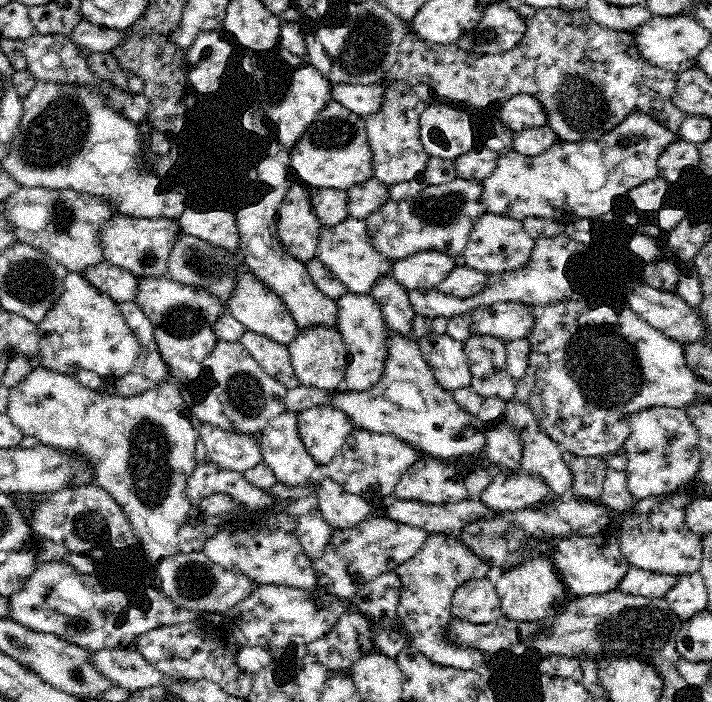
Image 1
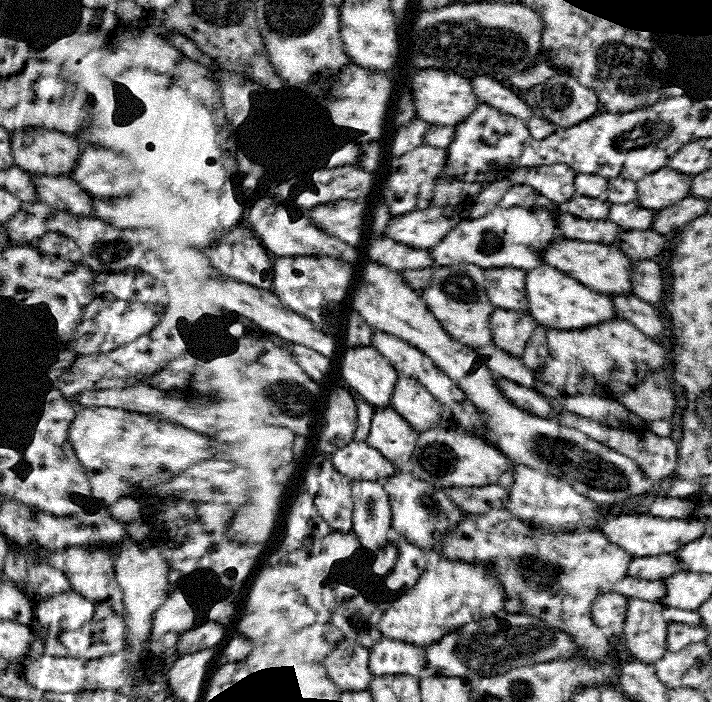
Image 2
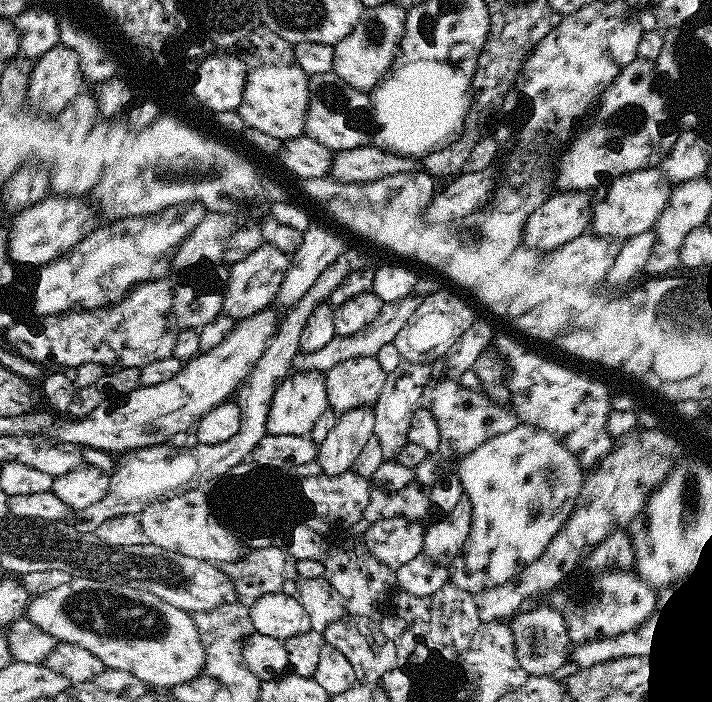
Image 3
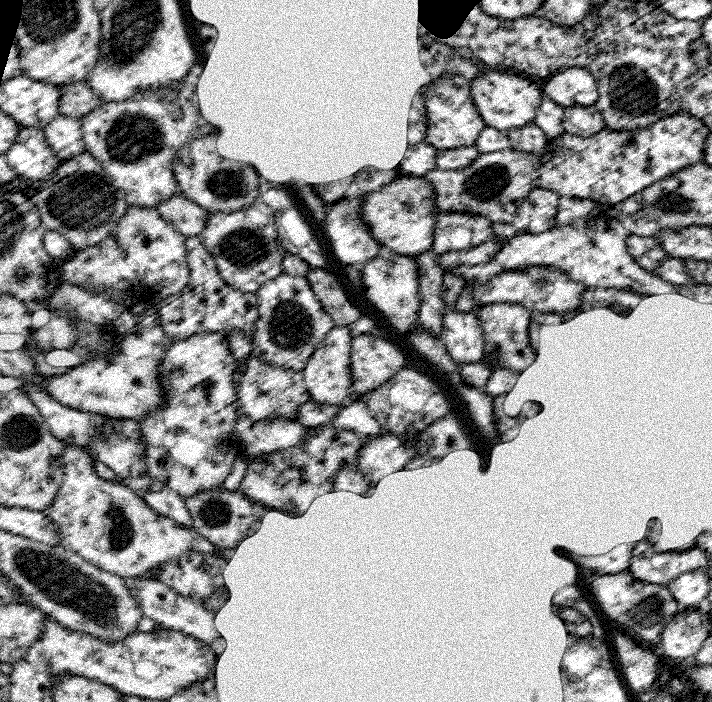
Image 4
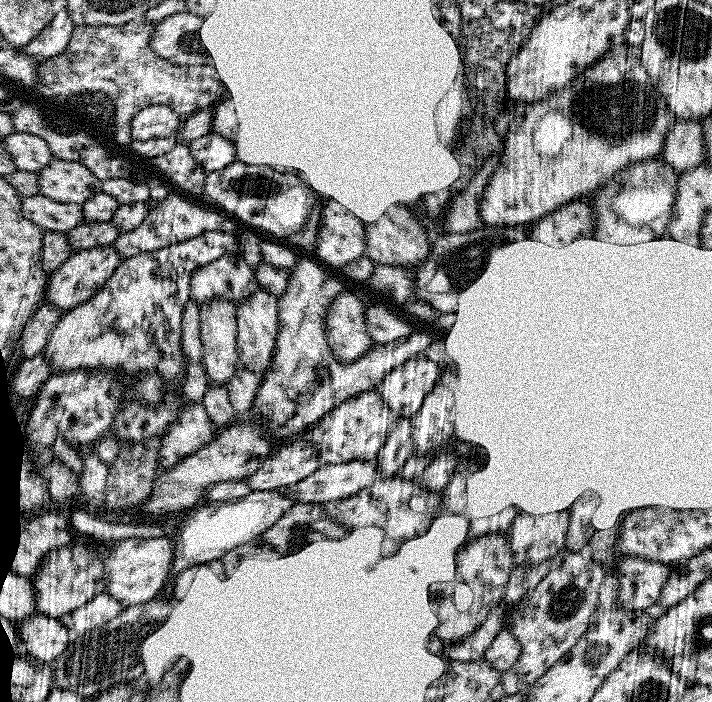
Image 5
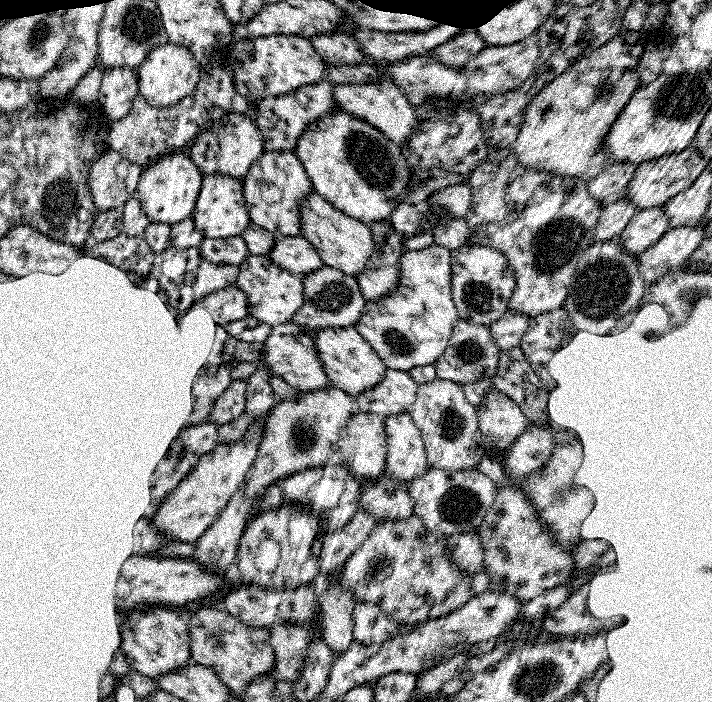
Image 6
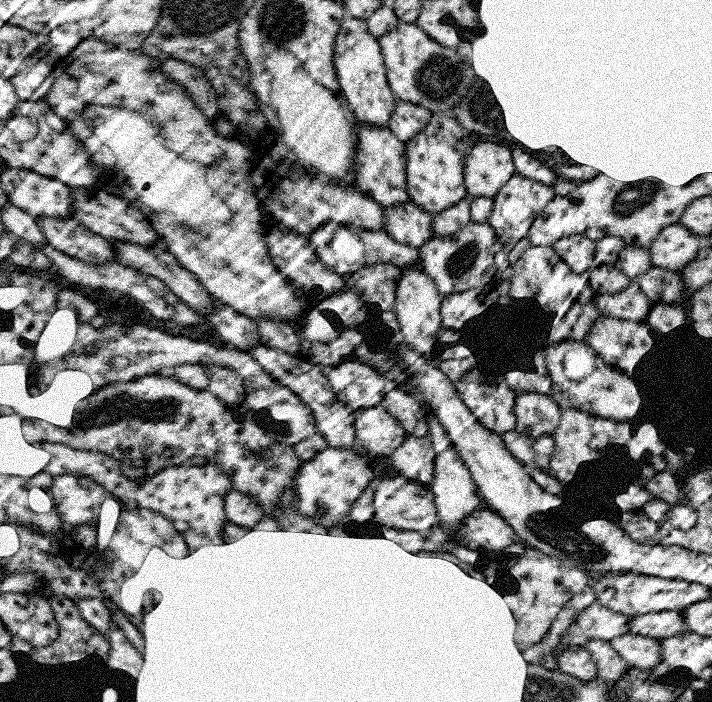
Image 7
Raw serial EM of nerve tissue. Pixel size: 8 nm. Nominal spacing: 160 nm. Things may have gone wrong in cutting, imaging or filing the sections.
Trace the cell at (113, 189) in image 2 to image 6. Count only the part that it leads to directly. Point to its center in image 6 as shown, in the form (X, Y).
(482, 285)

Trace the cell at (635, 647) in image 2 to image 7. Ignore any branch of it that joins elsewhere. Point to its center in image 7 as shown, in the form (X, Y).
(609, 666)

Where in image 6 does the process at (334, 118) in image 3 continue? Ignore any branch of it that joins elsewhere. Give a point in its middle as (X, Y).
(271, 195)

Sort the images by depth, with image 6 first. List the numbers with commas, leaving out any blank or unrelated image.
6, 4, 1, 5, 3, 7, 2

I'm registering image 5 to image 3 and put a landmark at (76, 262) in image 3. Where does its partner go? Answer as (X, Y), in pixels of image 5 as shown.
(134, 285)

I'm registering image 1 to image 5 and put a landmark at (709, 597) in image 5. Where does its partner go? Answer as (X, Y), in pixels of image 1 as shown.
(32, 679)

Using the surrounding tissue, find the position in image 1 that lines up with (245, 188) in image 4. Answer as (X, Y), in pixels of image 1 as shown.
(185, 265)

